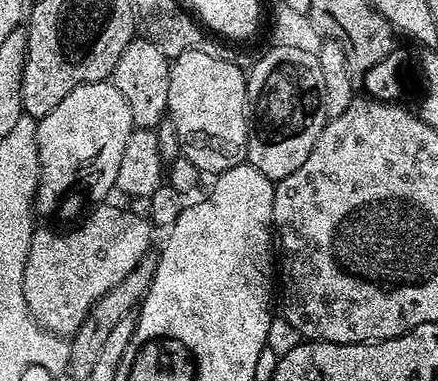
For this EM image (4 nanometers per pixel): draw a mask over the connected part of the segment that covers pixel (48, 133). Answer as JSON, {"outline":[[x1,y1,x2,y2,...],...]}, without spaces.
{"outline":[[112,80,87,83,70,91,59,107,37,121,41,178,37,184,36,212,55,212,57,204,72,189,86,193,93,203,104,202,108,198,105,196,114,192,123,147,134,128,127,99,119,95]]}

